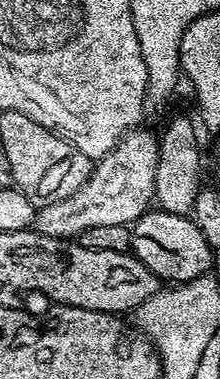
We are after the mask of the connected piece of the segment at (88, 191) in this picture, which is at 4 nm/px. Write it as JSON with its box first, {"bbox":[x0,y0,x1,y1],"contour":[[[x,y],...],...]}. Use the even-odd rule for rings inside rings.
{"bbox":[35,127,159,239],"contour":[[[138,127],[131,133],[127,133],[125,138],[116,145],[110,153],[100,158],[96,162],[93,174],[87,179],[87,183],[83,187],[79,187],[79,191],[75,191],[75,195],[71,195],[67,199],[57,201],[53,205],[43,205],[36,210],[35,213],[35,229],[42,237],[59,237],[62,239],[77,239],[85,229],[93,227],[106,227],[111,224],[121,224],[132,226],[134,221],[138,221],[144,213],[150,212],[151,206],[154,204],[155,198],[153,196],[153,188],[155,187],[155,171],[157,170],[157,154],[159,152],[159,141],[156,136],[149,134],[145,127]]]}

